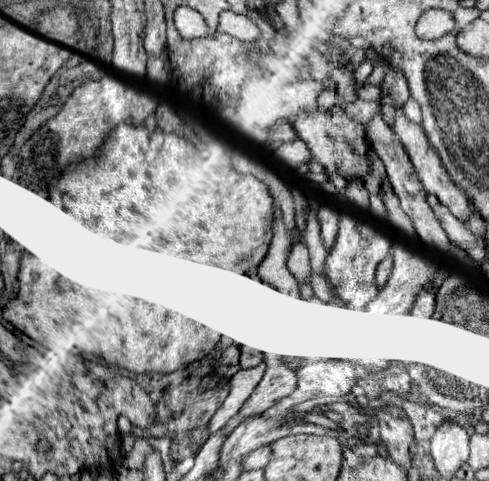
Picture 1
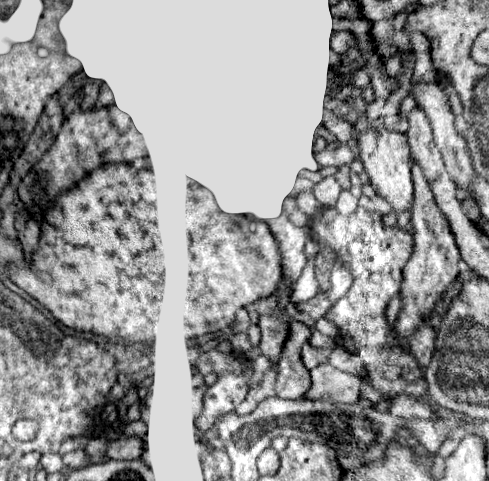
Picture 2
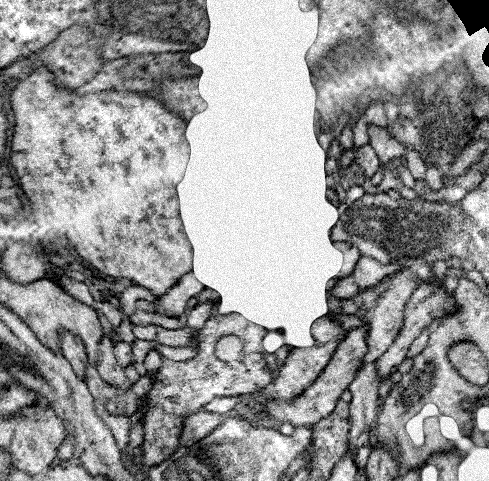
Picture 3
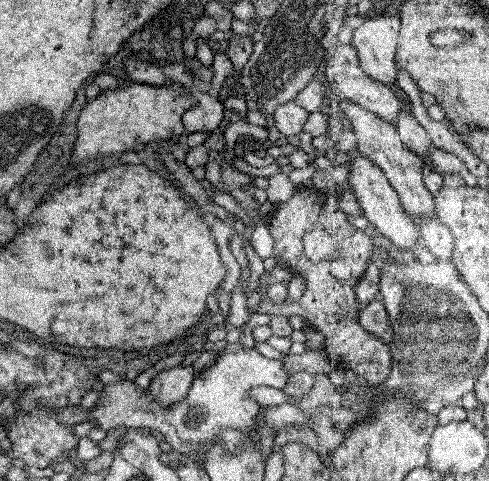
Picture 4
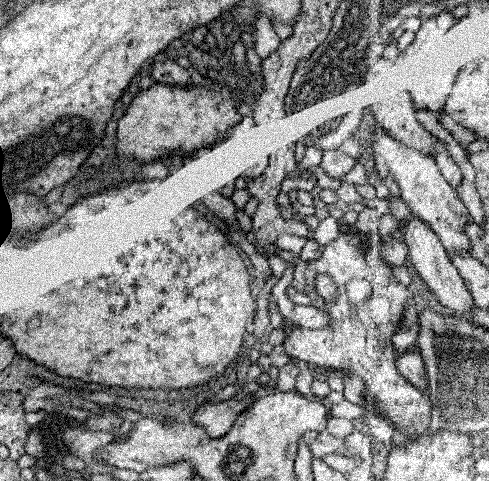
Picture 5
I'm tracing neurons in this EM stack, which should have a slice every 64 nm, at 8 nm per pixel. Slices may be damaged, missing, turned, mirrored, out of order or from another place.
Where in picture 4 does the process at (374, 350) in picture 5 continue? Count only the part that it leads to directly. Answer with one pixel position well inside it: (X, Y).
(330, 306)

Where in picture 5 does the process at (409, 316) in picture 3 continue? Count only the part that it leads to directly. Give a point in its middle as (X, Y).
(431, 88)

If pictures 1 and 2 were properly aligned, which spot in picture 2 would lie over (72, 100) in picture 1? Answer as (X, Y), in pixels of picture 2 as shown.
(63, 132)

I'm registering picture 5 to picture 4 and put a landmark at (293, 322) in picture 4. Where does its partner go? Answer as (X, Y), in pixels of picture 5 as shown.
(331, 367)

